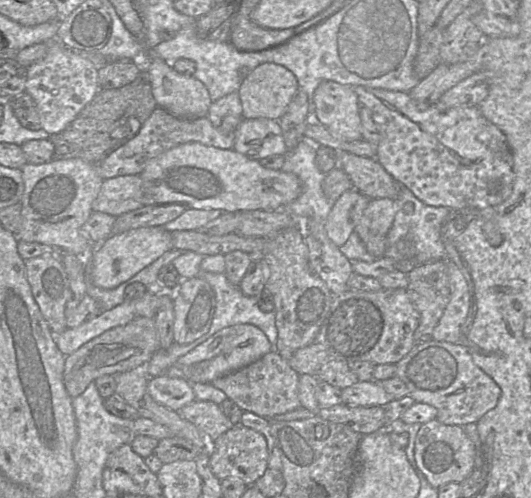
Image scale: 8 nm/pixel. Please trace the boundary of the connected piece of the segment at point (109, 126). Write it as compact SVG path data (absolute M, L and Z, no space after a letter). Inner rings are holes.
M144 68L137 78L118 89L100 89L93 100L63 131L49 137L54 145L53 159L79 158L98 164L131 140L157 107L150 78Z

